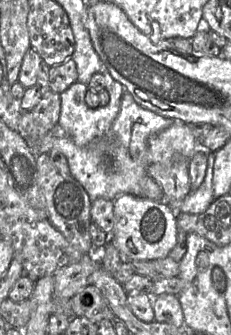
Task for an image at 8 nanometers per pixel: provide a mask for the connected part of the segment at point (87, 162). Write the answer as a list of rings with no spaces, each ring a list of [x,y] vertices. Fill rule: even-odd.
[[[124,92],[119,113],[117,114],[115,120],[113,121],[109,131],[105,135],[103,135],[101,138],[97,139],[96,141],[94,141],[88,145],[78,146],[77,144],[75,144],[75,142],[71,138],[69,138],[67,136],[53,135],[52,133],[48,133],[40,140],[38,148],[36,148],[35,150],[32,150],[32,151],[34,152],[35,155],[39,155],[42,153],[48,153],[50,150],[58,150],[59,152],[61,152],[67,159],[69,170],[70,170],[70,175],[73,176],[83,186],[83,188],[86,190],[87,194],[90,196],[90,198],[92,200],[95,200],[97,198],[115,199],[120,194],[125,194],[125,193],[133,194],[136,196],[143,196],[143,188],[141,187],[141,181],[145,177],[149,176],[147,173],[147,168],[151,164],[149,161],[148,140],[151,136],[153,136],[153,135],[159,133],[160,131],[170,127],[176,121],[181,121],[181,120],[175,120],[173,118],[164,117],[164,116],[161,116],[161,115],[159,115],[159,114],[157,114],[151,110],[148,110],[148,109],[144,108],[143,106],[139,105],[134,100],[134,98],[132,97],[132,95],[129,92]]]

